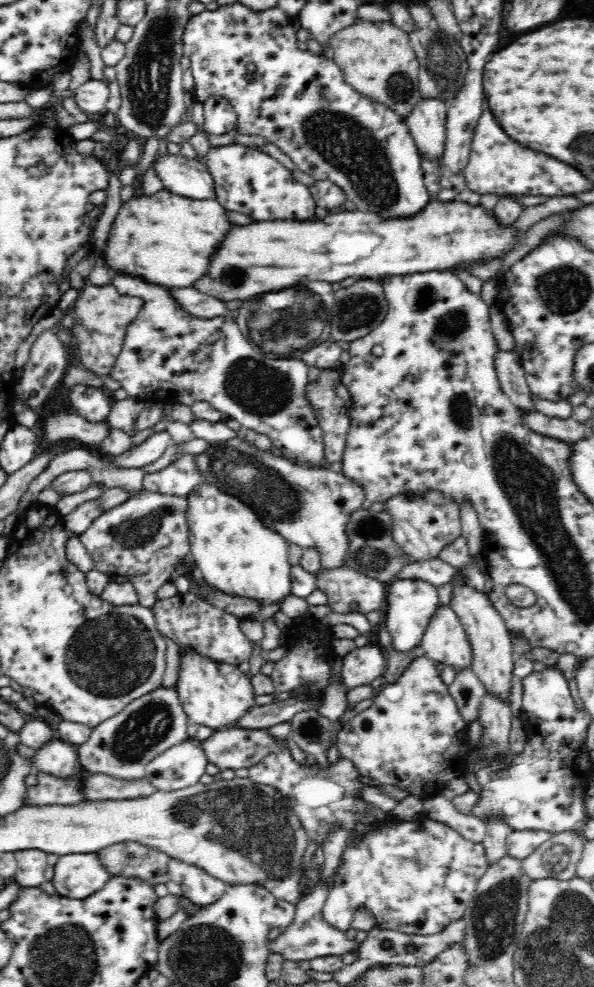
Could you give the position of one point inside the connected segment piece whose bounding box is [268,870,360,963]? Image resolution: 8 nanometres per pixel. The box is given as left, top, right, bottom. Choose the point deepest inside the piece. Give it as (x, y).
(309, 936)

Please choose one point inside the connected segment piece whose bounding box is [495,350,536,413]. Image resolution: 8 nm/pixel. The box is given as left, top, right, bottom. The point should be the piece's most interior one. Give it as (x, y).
(508, 366)

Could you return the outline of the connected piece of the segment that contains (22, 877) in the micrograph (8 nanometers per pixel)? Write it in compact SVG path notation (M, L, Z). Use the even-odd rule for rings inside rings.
M28 849L13 852L17 860L18 870L15 881L22 887L39 887L45 881L44 874L48 868L47 852Z

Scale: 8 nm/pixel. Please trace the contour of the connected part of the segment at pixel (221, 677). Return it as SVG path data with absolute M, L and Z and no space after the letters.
M180 651L182 659L179 678L176 682L178 697L188 718L196 724L212 730L232 727L256 706L254 688L250 676L240 672L238 666L218 663L192 651Z

